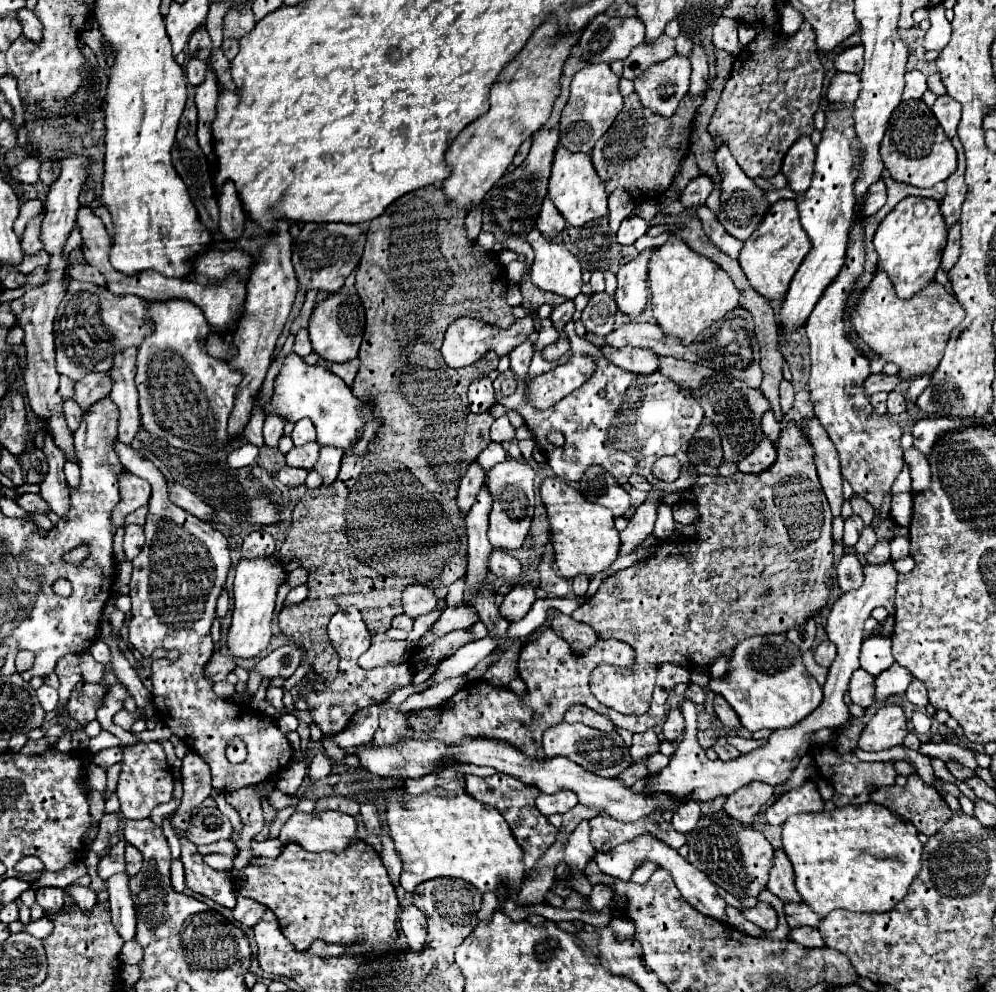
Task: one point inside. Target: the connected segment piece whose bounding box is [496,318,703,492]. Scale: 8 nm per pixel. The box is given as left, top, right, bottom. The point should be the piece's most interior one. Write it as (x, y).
(641, 418)

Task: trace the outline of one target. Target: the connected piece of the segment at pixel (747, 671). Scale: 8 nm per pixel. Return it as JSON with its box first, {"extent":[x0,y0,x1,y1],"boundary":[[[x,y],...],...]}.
{"extent":[709,634,823,732],"boundary":[[[785,634],[751,636],[737,644],[729,660],[729,670],[721,680],[713,680],[709,688],[721,694],[741,718],[743,728],[749,732],[769,728],[789,728],[811,714],[823,700],[821,686],[805,670],[797,648]]]}

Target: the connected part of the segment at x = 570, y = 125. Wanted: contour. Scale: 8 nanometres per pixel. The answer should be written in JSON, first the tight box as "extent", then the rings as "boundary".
{"extent":[559,64,623,152],"boundary":[[[593,64],[579,70],[571,80],[571,94],[561,112],[559,132],[561,132],[561,146],[569,152],[591,152],[595,142],[609,130],[613,120],[623,108],[623,98],[619,94],[619,76],[611,72],[607,64]]]}

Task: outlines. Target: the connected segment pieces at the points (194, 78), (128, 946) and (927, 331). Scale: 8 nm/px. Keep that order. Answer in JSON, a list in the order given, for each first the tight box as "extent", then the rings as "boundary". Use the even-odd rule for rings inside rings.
[{"extent":[185,58,209,86],"boundary":[[[191,58],[187,62],[187,66],[185,66],[185,76],[187,76],[189,84],[199,86],[205,80],[205,76],[207,76],[207,68],[209,68],[207,62],[201,62],[199,58]]]},{"extent":[119,940,143,964],"boundary":[[[135,940],[123,944],[121,958],[119,958],[121,964],[139,964],[141,958],[143,958],[143,950],[141,950],[141,946]]]},{"extent":[851,272,965,380],"boundary":[[[877,272],[851,314],[855,332],[887,362],[899,366],[899,376],[911,380],[933,374],[955,326],[965,318],[963,306],[939,282],[931,282],[909,300],[901,300],[885,272]]]}]

